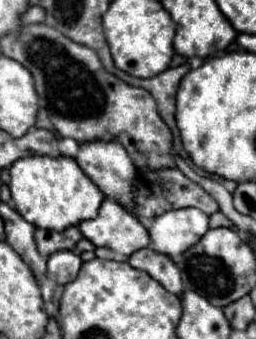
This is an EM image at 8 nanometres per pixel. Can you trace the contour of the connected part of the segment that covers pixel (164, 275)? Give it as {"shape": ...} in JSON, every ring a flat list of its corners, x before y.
{"shape":[[146,247,146,249,140,249,130,255,130,265,134,269,146,271,152,279,162,283,162,287,166,291,182,297,182,293,184,293,182,273,168,257,162,257,160,253,154,253,150,247]]}

